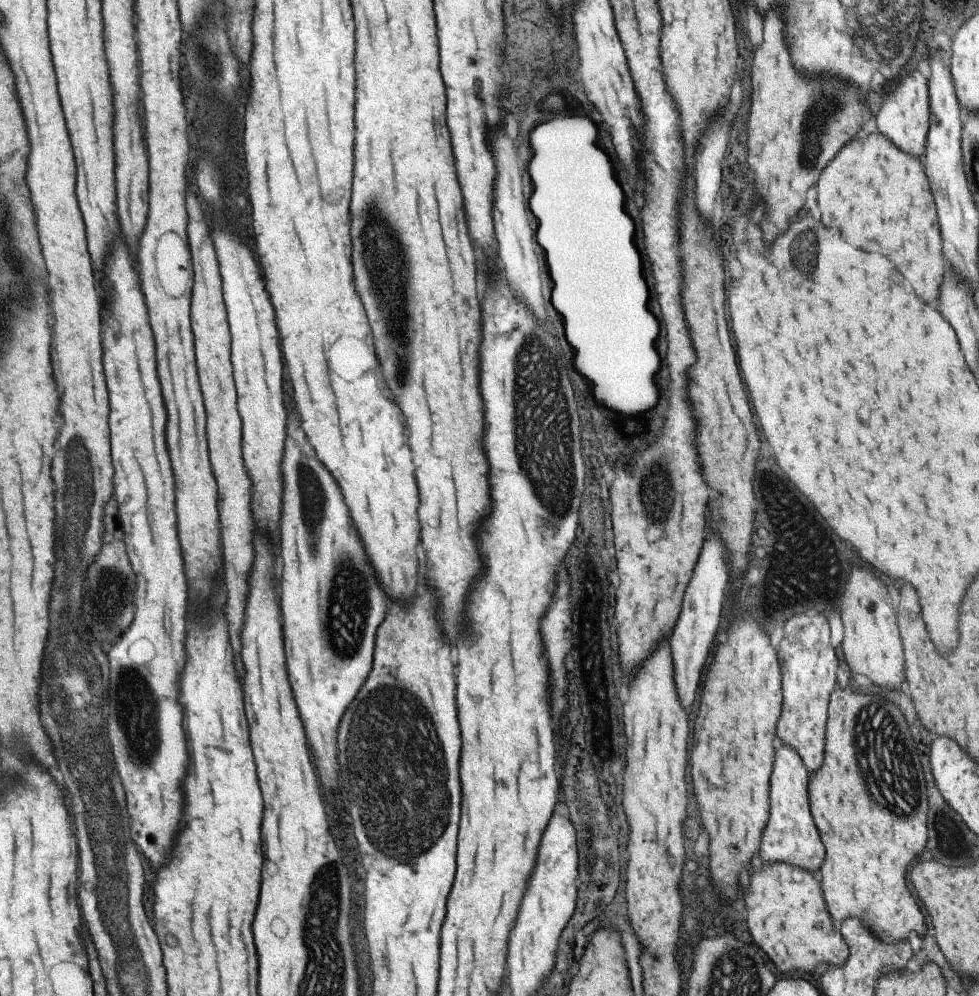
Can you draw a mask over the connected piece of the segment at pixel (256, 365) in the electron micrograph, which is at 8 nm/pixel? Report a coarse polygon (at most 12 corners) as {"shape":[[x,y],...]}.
{"shape":[[213,230],[241,454],[261,530],[279,526],[285,410],[269,298]]}

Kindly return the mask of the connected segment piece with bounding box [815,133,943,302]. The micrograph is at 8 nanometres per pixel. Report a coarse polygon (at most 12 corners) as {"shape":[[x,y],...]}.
{"shape":[[883,134],[817,178],[821,222],[931,302],[941,235],[922,163]]}

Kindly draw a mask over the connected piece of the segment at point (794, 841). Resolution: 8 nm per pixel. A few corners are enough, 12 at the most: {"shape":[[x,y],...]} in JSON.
{"shape":[[773,740],[769,816],[759,860],[817,874],[825,850],[809,773]]}

